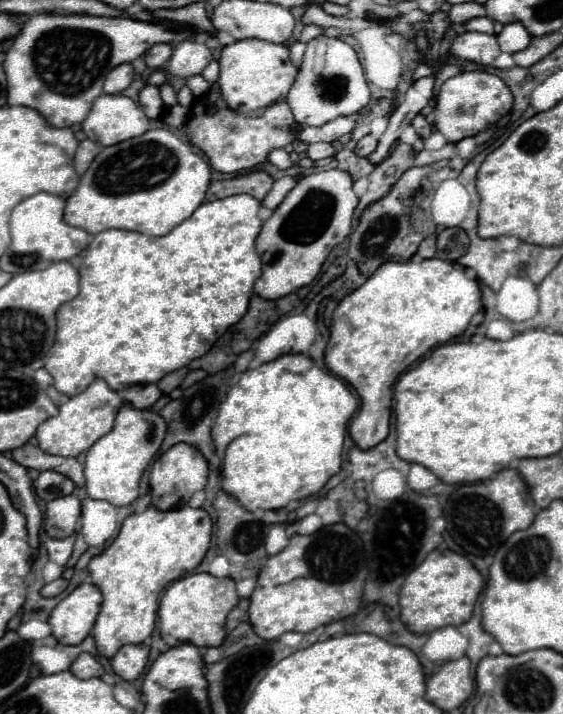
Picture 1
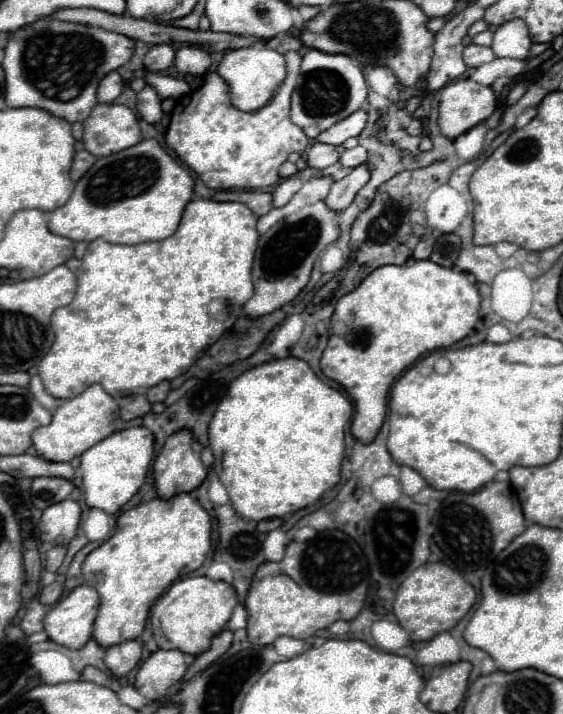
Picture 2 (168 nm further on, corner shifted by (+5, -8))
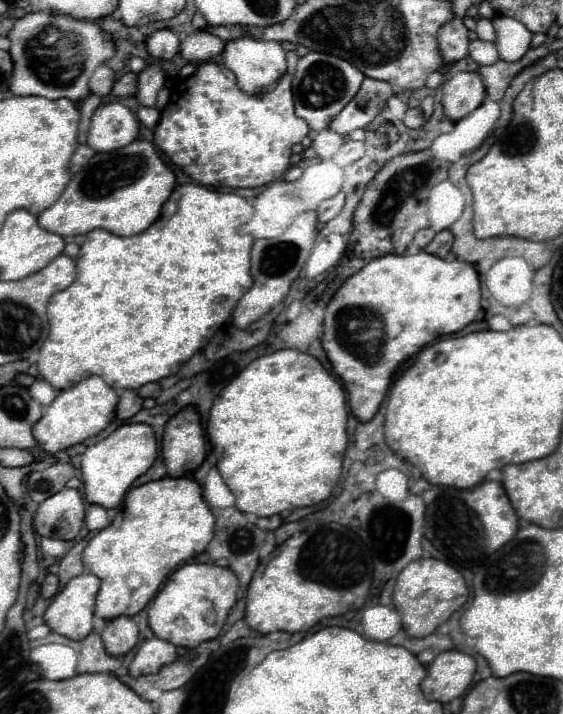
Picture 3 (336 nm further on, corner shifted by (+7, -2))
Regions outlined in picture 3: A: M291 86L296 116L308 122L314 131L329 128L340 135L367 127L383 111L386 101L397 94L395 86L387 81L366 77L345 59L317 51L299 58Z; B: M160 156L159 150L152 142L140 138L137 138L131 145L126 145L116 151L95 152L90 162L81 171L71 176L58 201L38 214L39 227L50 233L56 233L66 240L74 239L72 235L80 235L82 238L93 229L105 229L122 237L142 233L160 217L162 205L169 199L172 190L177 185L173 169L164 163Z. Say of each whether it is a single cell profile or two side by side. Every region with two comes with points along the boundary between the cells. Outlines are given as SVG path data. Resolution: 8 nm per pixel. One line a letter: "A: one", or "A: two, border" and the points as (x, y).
A: two, border (364, 76), (355, 95), (331, 119), (329, 127)
B: one

